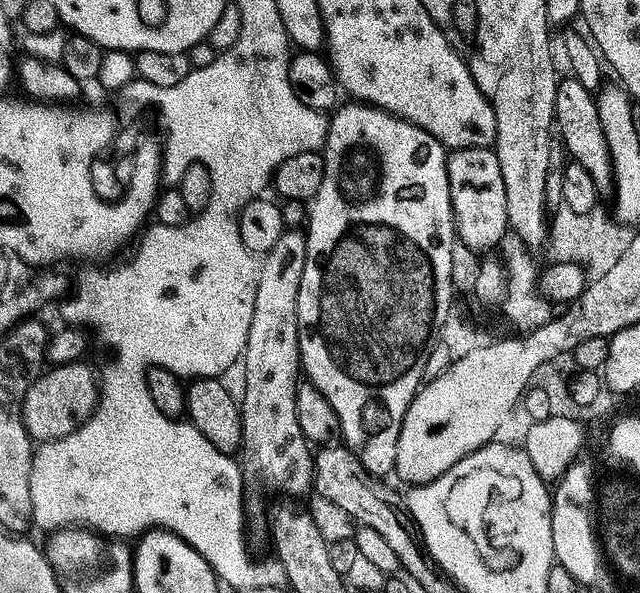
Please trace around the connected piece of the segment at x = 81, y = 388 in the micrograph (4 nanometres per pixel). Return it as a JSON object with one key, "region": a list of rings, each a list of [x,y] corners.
{"region":[[[86,361],[48,369],[36,380],[23,405],[27,430],[36,443],[56,442],[73,436],[87,425],[99,408],[101,378]]]}

